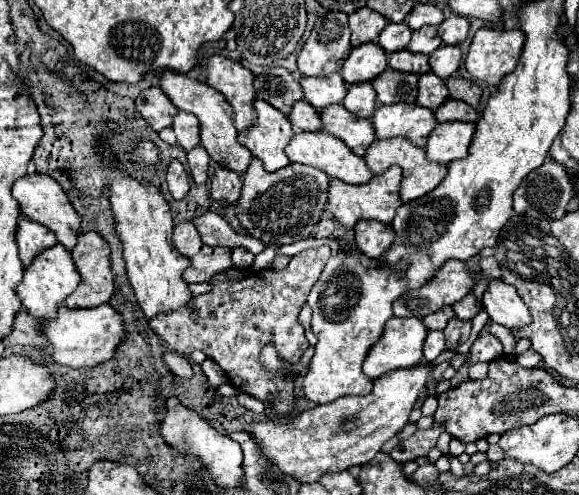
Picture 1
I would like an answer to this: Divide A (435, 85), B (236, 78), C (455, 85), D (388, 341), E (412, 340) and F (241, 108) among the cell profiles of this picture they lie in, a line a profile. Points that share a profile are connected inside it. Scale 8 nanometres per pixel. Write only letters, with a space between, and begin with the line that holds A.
A
B F
C
D E

